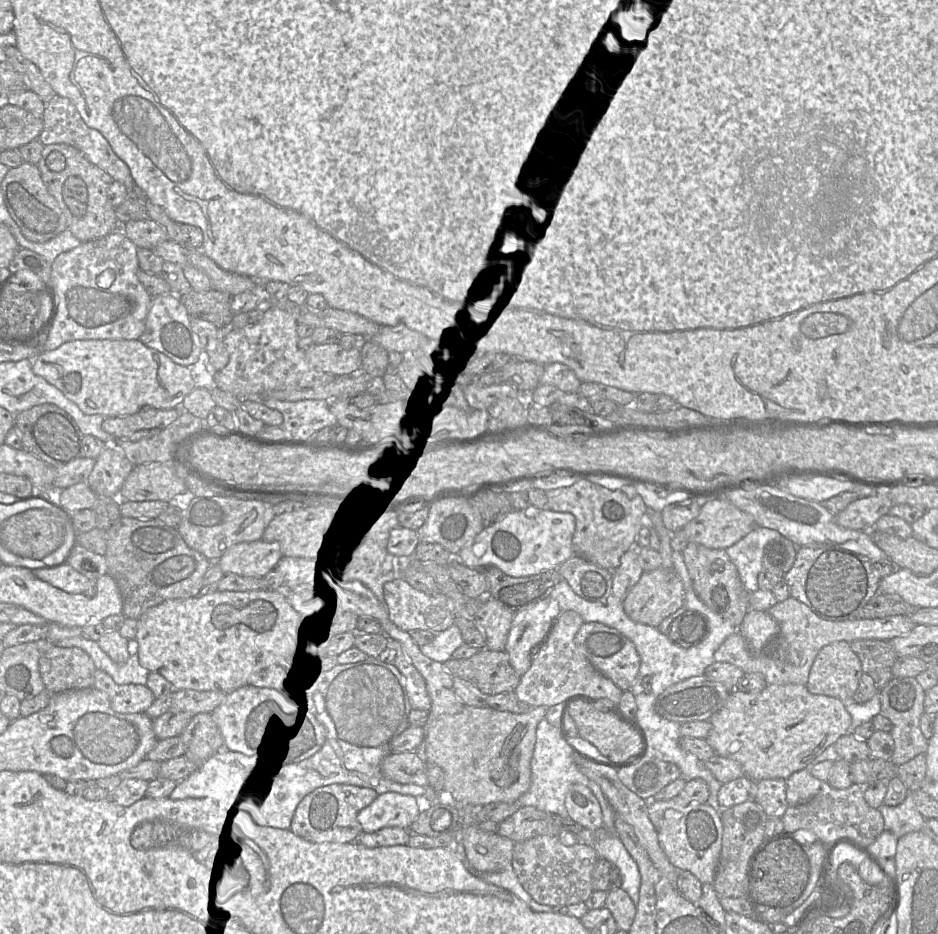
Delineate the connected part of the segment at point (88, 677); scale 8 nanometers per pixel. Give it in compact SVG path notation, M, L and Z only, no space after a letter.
M53 645L40 657L39 671L46 691L56 694L92 687L96 667L84 650Z

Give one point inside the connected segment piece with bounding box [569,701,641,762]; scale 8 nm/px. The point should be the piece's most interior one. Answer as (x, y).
(616, 741)

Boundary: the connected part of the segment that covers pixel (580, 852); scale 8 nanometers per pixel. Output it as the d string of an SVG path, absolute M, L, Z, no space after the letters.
M542 835L514 844L512 867L522 887L537 903L567 907L586 902L592 894L592 872L598 860L593 846L565 846L559 836Z

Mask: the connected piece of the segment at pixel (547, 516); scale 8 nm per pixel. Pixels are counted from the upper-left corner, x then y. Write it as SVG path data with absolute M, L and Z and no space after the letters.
M534 506L524 511L512 509L500 520L484 527L458 555L463 564L472 568L493 565L512 577L530 576L558 569L559 565L574 556L574 532L575 518L571 513L536 509Z

